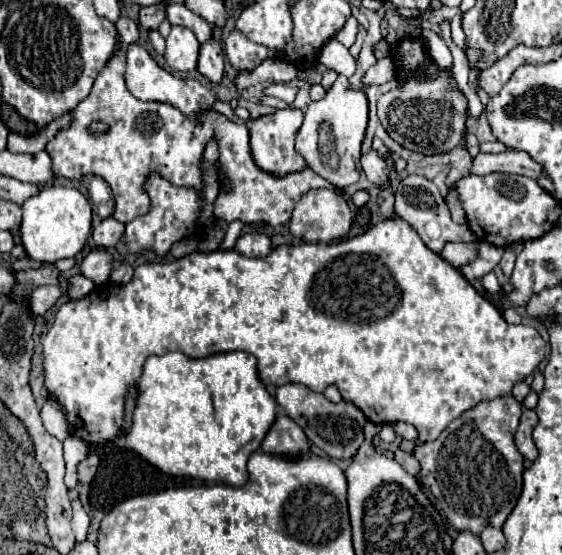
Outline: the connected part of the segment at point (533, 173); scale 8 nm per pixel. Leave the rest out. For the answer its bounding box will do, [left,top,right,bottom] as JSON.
[471,150,543,180]

